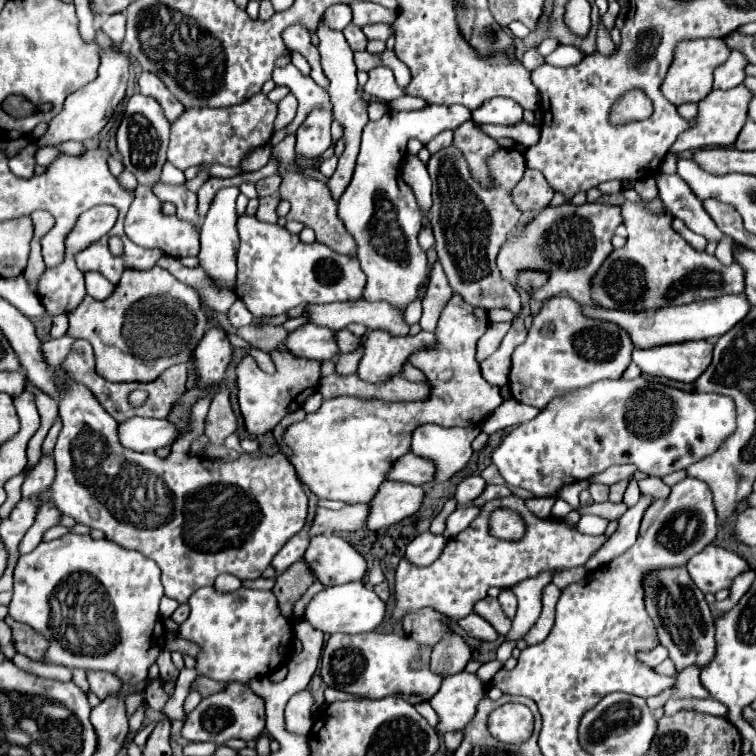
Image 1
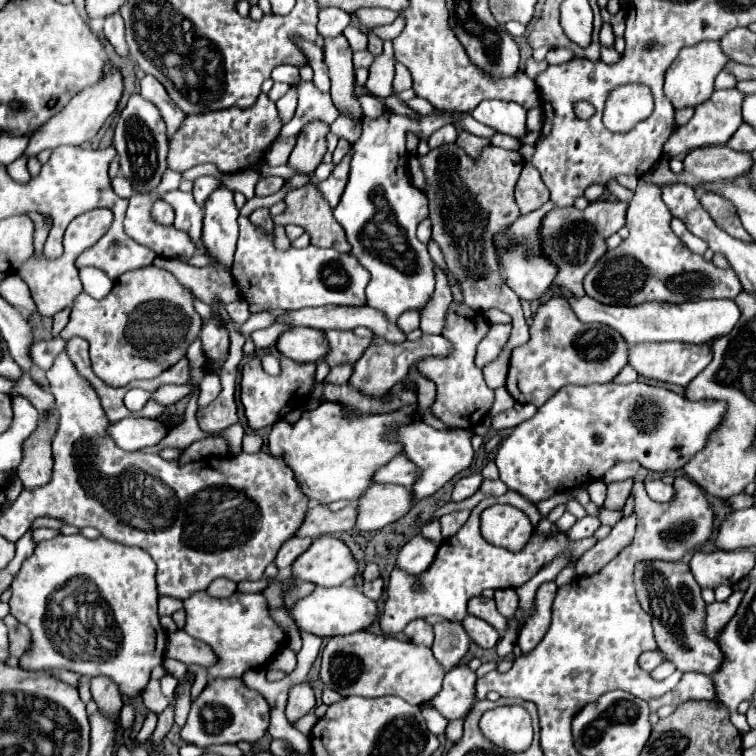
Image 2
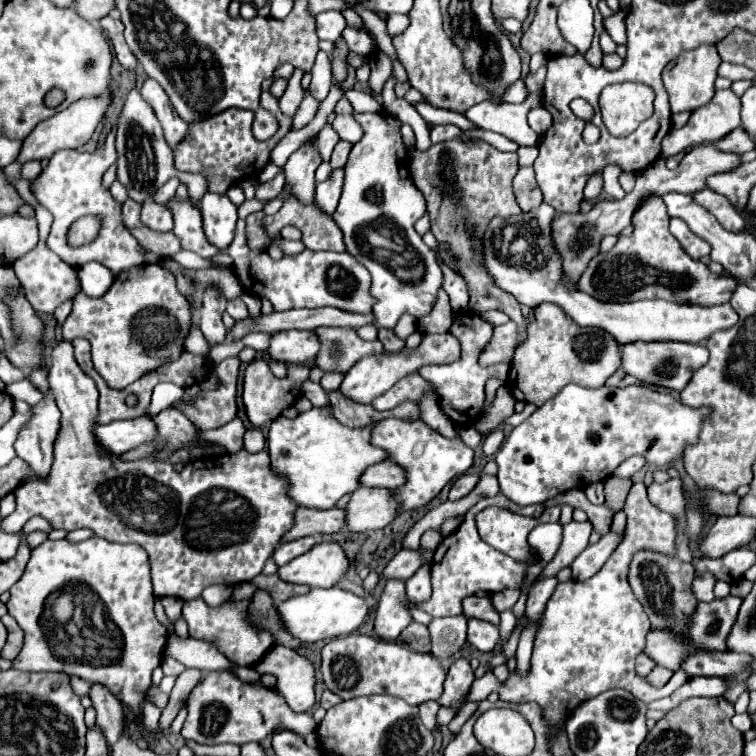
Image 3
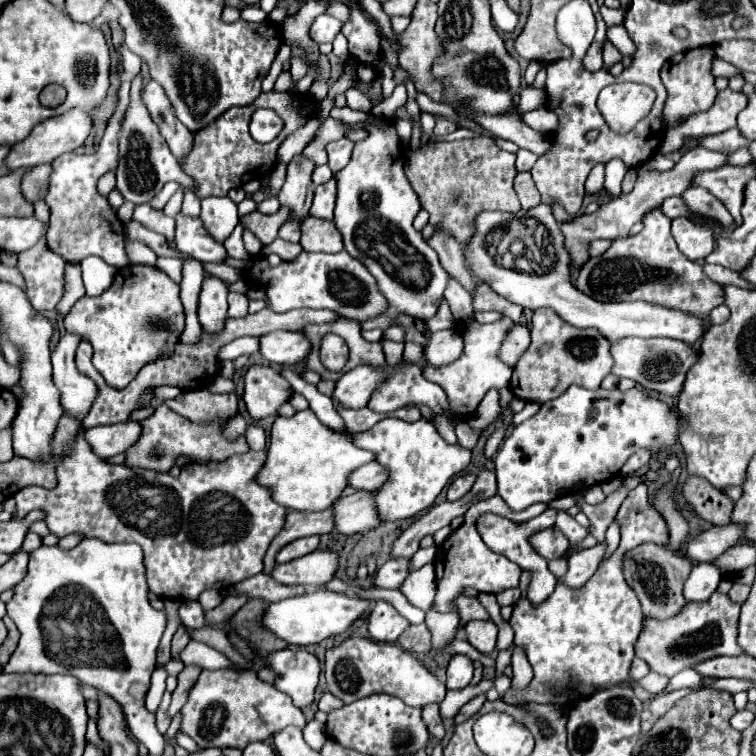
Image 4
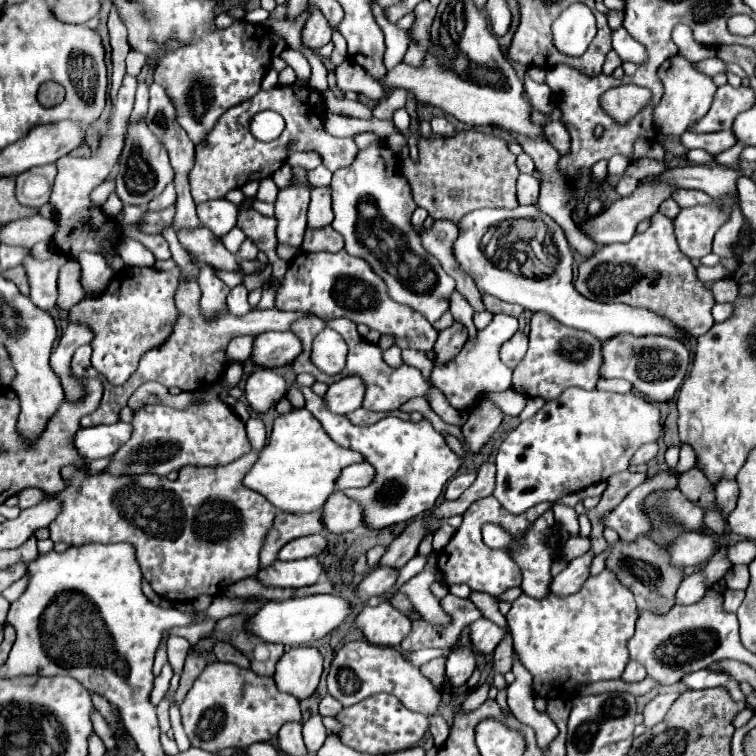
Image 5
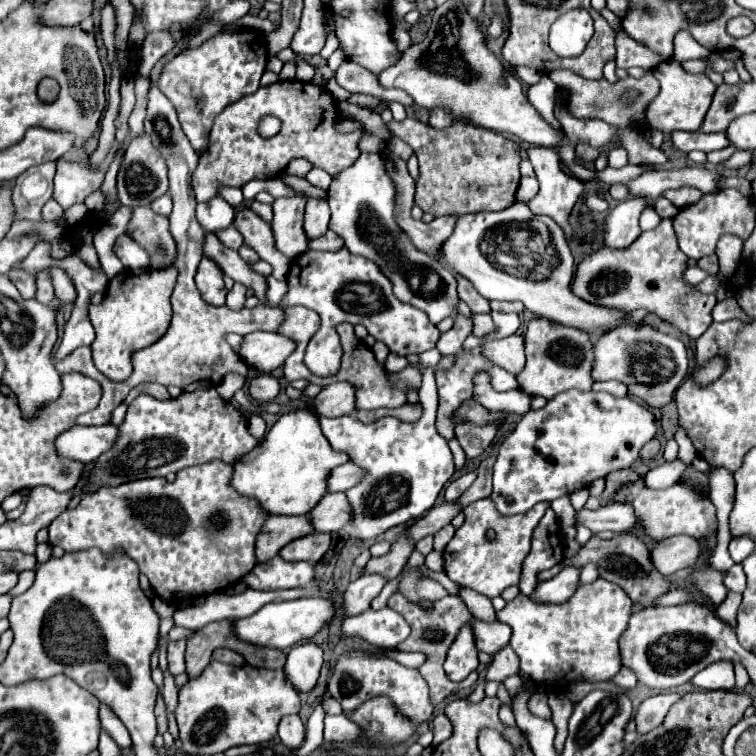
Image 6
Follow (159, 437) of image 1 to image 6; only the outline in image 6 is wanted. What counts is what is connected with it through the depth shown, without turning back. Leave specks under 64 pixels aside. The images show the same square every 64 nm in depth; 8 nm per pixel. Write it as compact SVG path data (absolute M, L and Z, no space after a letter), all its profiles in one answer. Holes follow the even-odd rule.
M114 424L76 426L64 432L64 436L56 440L56 446L60 456L68 456L88 464L94 462L100 454L108 452L116 440L118 440L118 426Z

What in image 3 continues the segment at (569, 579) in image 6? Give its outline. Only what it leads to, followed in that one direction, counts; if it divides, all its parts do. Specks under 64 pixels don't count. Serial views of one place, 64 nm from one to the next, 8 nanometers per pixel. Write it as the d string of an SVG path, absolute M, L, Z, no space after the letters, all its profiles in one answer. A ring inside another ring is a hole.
M608 530L596 544L588 544L586 550L580 552L580 556L570 566L572 578L586 580L592 574L596 574L604 566L604 562L612 556L612 552L618 548L622 538L624 538L624 534Z

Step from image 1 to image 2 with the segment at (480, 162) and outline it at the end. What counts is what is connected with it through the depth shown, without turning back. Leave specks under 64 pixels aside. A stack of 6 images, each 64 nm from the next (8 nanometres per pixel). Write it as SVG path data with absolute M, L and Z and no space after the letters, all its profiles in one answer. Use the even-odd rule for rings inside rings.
M458 130L458 138L456 138L456 144L470 156L470 158L478 158L482 148L490 146L490 140L488 138L480 138L480 136L474 136L466 130Z

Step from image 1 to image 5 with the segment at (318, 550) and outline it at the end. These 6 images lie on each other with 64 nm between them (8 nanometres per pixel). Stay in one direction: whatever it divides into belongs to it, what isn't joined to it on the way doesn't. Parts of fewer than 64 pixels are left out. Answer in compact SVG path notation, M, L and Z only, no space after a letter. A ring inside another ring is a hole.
M310 556L302 560L282 562L276 560L272 568L262 568L258 578L264 586L280 586L280 588L304 588L318 582L318 576L326 572L320 556Z

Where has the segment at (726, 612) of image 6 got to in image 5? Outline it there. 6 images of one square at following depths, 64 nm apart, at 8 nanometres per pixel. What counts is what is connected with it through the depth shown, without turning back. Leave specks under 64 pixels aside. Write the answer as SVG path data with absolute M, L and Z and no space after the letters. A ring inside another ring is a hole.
M726 590L724 592L724 610L726 612L736 612L738 610L738 606L742 604L742 600L744 600L744 592L742 590Z

